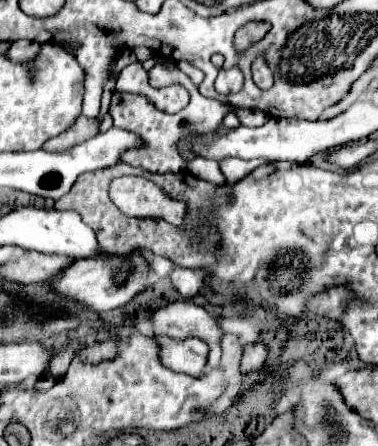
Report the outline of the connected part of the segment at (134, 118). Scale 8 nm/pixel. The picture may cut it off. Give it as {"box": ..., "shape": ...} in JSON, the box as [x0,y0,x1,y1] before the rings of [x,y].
{"box":[111,61,269,173],"shape":[[[171,61],[169,63],[169,85],[175,83],[175,69],[177,69],[177,83],[183,85],[191,99],[189,99],[189,105],[183,107],[183,111],[175,113],[175,115],[169,115],[169,113],[163,113],[163,111],[155,111],[155,105],[151,105],[147,99],[141,99],[141,95],[121,95],[121,93],[113,93],[111,97],[111,117],[113,117],[113,125],[115,127],[123,127],[123,129],[129,129],[133,133],[137,133],[141,137],[141,141],[145,143],[145,147],[141,147],[139,151],[125,151],[123,155],[123,161],[129,163],[129,165],[135,165],[135,167],[143,167],[151,173],[167,173],[167,171],[183,171],[187,167],[187,161],[179,155],[177,151],[177,143],[179,139],[183,137],[201,137],[205,133],[213,133],[227,111],[235,111],[241,119],[241,125],[253,125],[253,127],[259,127],[263,125],[269,117],[263,113],[263,111],[253,111],[253,109],[235,109],[231,105],[221,105],[219,101],[215,99],[207,99],[199,93],[199,89],[193,85],[193,81],[183,73],[179,71],[179,67]]]}

